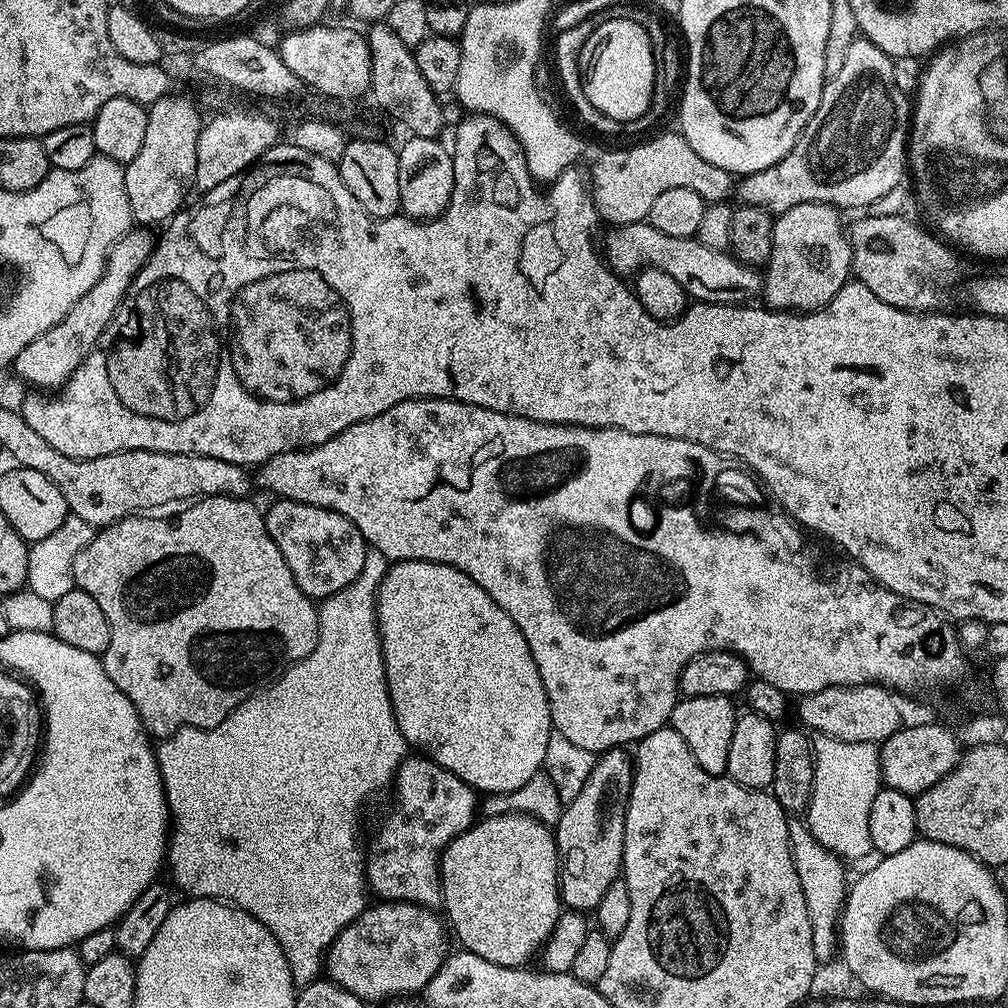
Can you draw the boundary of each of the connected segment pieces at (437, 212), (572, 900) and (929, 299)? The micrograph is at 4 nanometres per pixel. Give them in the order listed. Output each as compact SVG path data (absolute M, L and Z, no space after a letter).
M409 135L398 151L398 190L400 212L409 220L430 221L444 214L454 190L454 162L452 153L440 145L439 139L431 140Z
M618 747L599 753L586 786L582 786L578 798L564 806L560 821L554 825L560 855L560 899L563 907L573 912L591 913L624 867L626 810L634 767L633 757L624 752L623 747Z
M864 215L861 220L850 224L848 232L848 240L852 243L852 276L855 283L866 286L874 298L907 312L943 309L948 300L948 286L960 276L957 253L923 223L920 225L907 220L907 215Z

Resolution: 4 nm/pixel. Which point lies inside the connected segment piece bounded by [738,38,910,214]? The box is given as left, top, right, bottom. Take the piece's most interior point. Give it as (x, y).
(854, 149)

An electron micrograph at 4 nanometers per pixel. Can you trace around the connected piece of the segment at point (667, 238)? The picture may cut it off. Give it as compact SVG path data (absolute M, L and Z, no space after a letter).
M647 222L622 224L611 231L604 244L602 240L602 252L608 267L621 278L631 277L643 268L666 270L666 274L670 274L670 278L674 278L674 282L678 282L693 301L701 304L743 305L761 295L764 287L761 269L744 264L731 251L710 250L710 246L702 246L700 240L691 236L674 238L670 234L662 234L662 230Z

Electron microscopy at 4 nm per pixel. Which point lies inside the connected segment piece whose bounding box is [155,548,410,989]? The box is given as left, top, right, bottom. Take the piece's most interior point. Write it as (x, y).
(265, 808)

